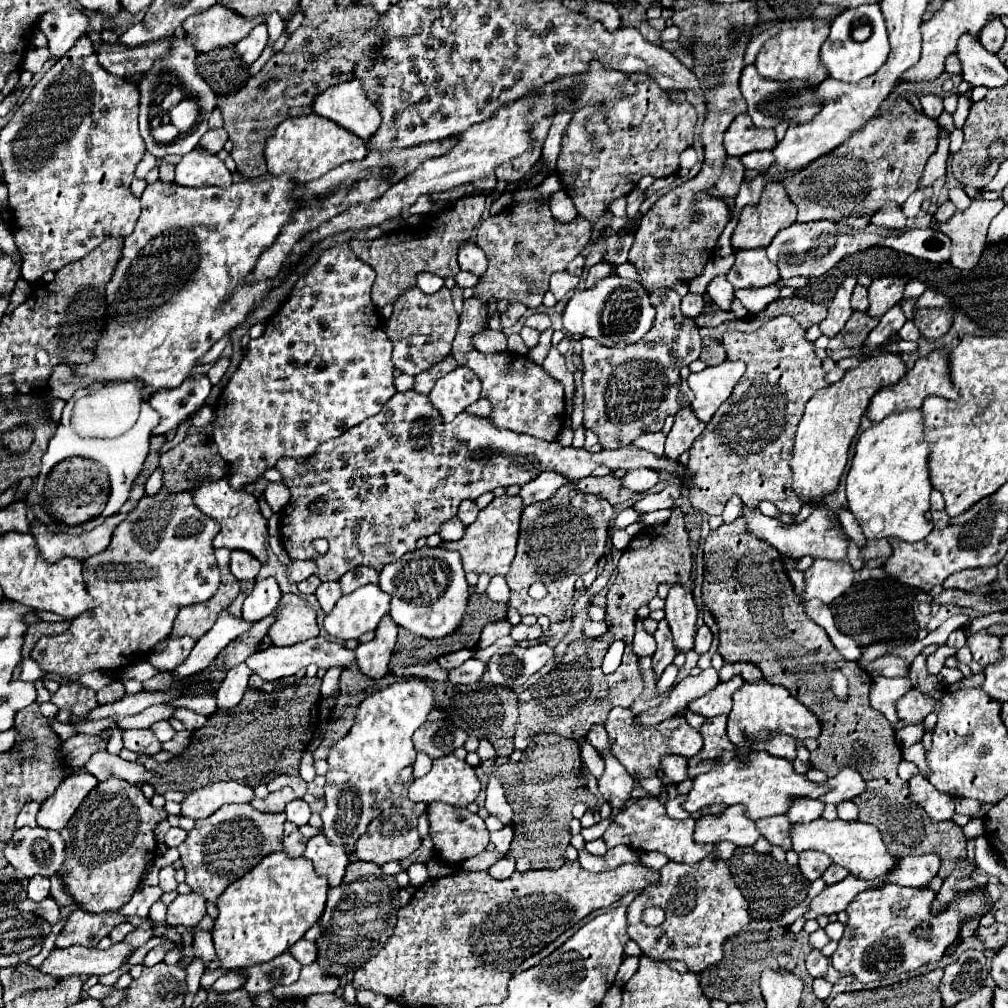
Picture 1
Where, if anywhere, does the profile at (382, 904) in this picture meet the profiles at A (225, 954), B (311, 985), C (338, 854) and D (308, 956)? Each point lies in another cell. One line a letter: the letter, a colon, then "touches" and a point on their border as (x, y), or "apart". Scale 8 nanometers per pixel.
A: touches (325, 904)
B: touches (324, 972)
C: touches (344, 875)
D: touches (316, 951)

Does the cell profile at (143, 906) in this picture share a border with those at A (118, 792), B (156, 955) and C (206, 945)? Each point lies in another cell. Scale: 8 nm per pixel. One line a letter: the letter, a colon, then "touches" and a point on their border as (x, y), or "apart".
A: touches (130, 898)
B: apart
C: apart

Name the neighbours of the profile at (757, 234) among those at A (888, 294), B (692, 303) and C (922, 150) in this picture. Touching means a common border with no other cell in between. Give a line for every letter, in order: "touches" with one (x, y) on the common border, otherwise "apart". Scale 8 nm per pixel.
A: apart
B: apart
C: touches (790, 199)

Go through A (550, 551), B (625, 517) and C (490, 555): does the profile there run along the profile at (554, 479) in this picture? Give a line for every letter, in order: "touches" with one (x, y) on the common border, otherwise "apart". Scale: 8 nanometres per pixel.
A: touches (548, 498)
B: apart
C: touches (521, 500)

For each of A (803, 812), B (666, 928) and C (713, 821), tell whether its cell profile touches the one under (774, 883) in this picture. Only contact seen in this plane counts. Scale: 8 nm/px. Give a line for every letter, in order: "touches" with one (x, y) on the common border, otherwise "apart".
A: apart
B: touches (739, 889)
C: touches (745, 845)

